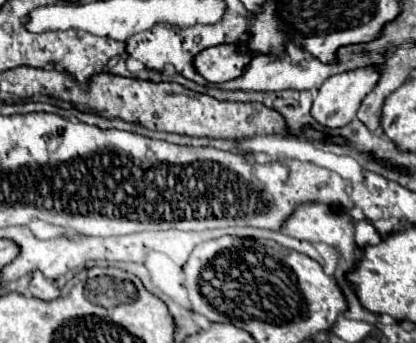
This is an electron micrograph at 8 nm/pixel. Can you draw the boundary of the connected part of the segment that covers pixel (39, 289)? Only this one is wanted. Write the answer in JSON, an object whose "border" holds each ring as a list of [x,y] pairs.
{"border":[[[33,271],[33,279],[29,283],[29,293],[37,299],[45,299],[51,301],[59,295],[59,287],[55,287],[53,283],[49,283],[41,271]]]}

